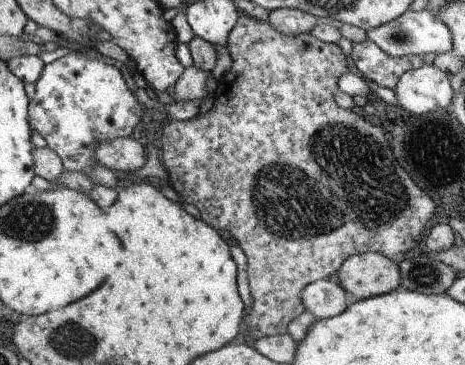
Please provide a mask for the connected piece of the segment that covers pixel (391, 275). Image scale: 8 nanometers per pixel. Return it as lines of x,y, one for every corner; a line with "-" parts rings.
371,251
347,258
335,278
349,296
359,301
387,294
401,286
398,264

